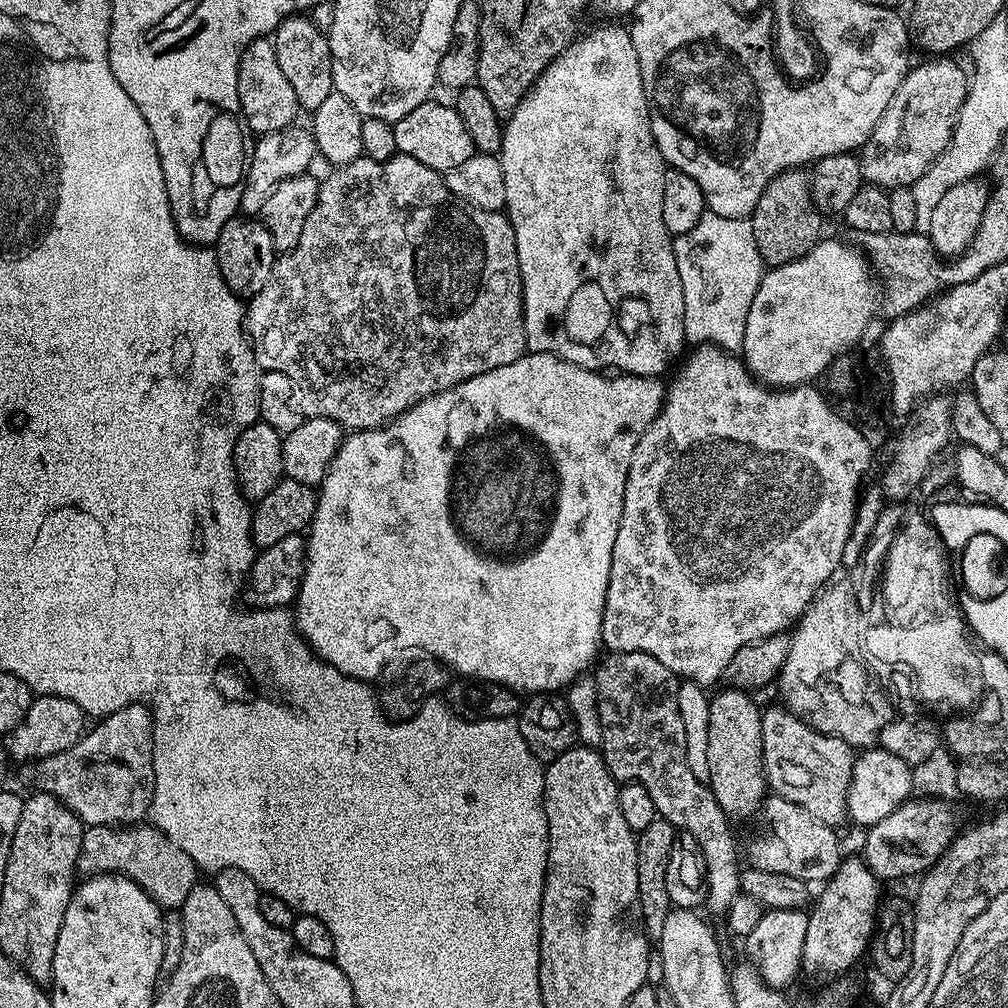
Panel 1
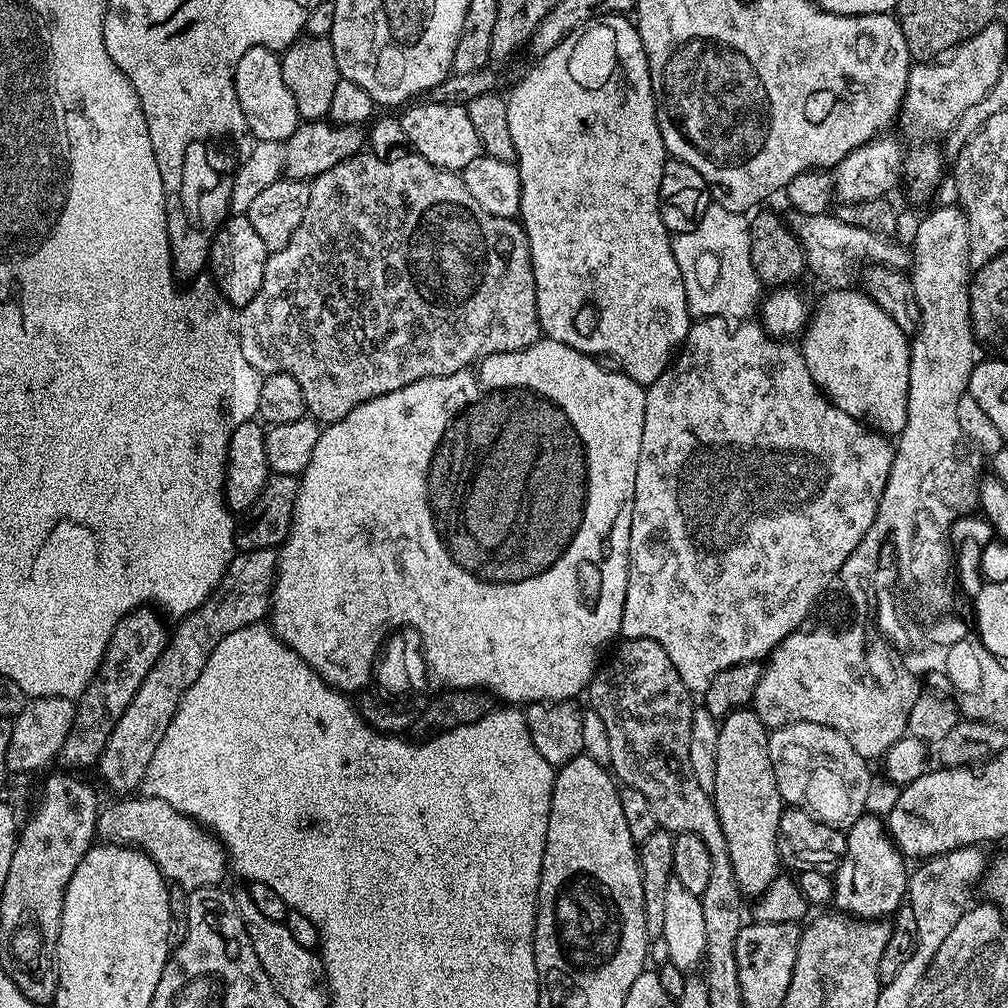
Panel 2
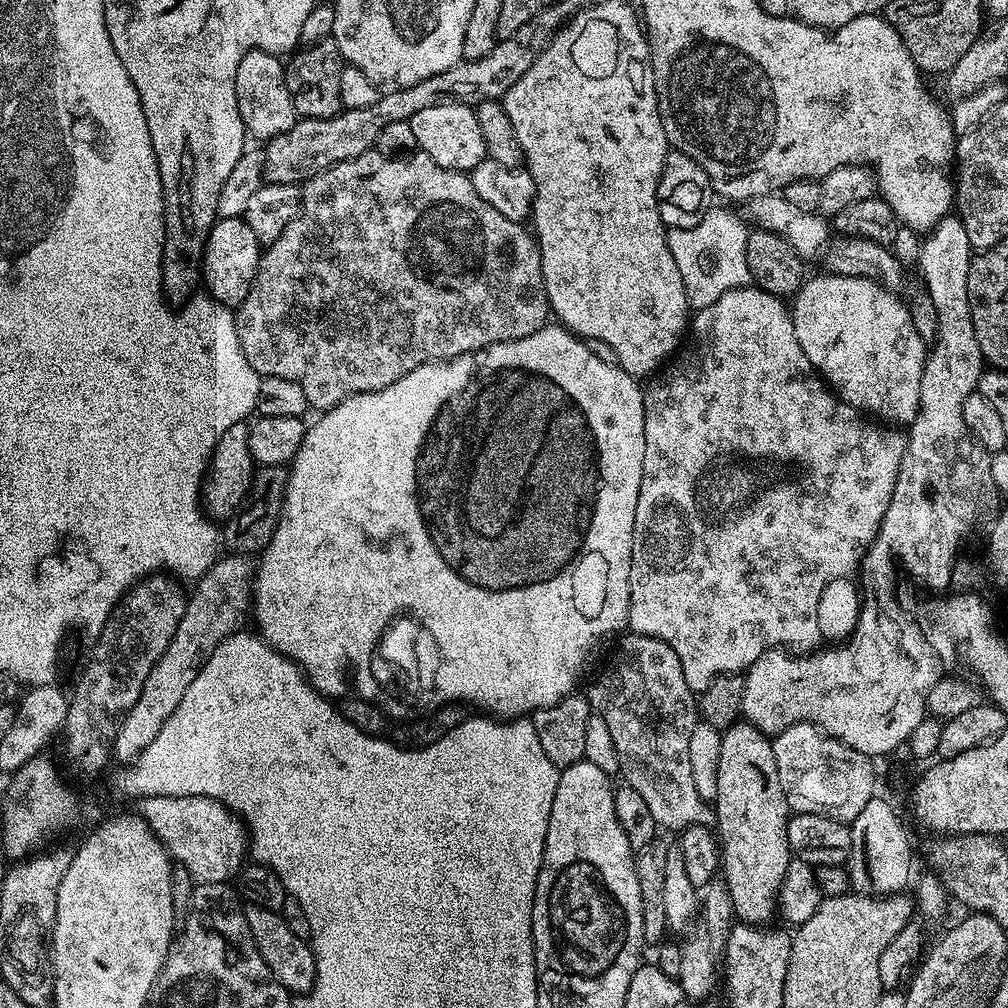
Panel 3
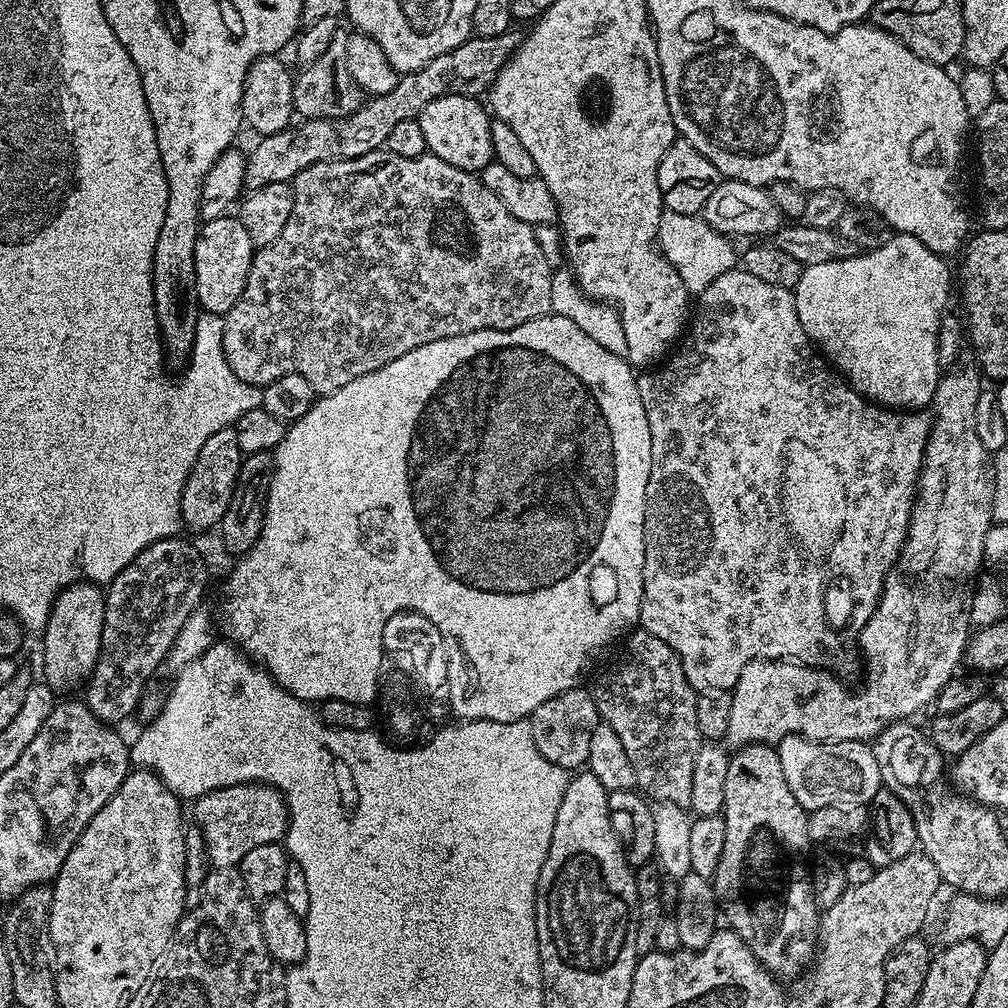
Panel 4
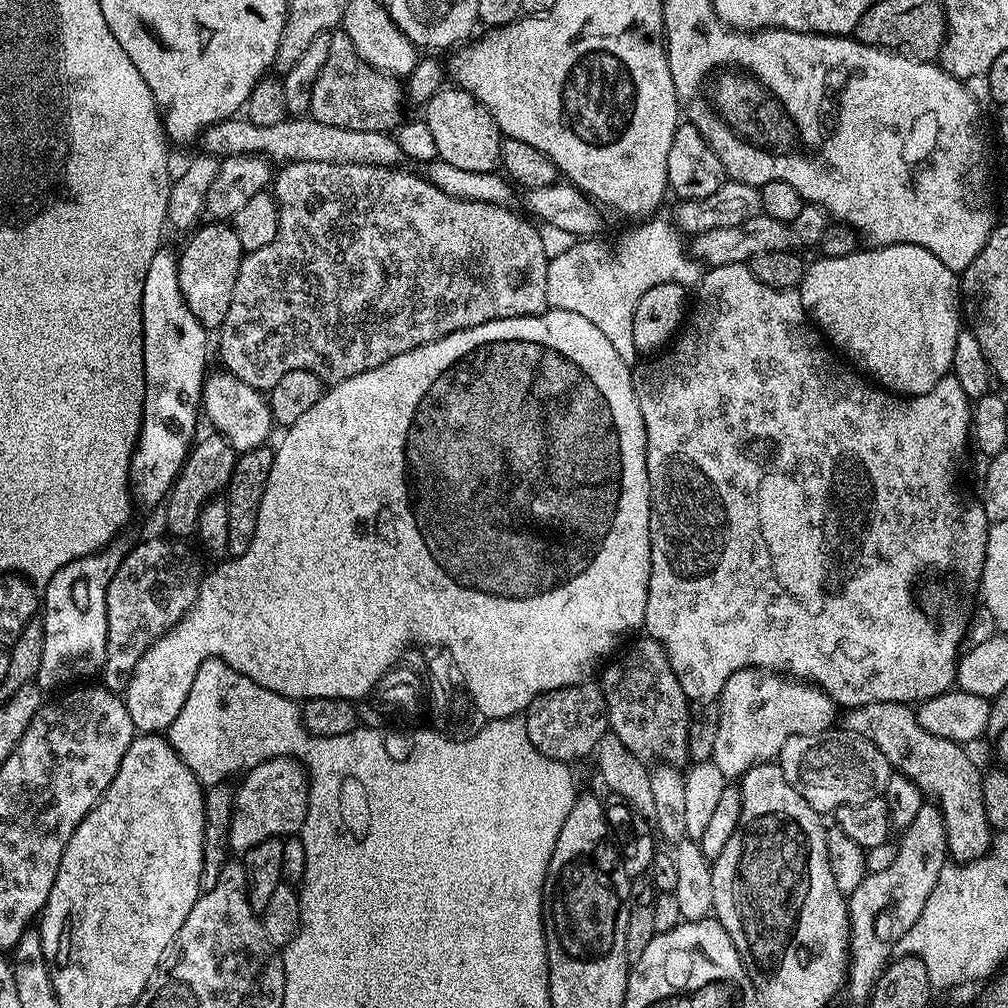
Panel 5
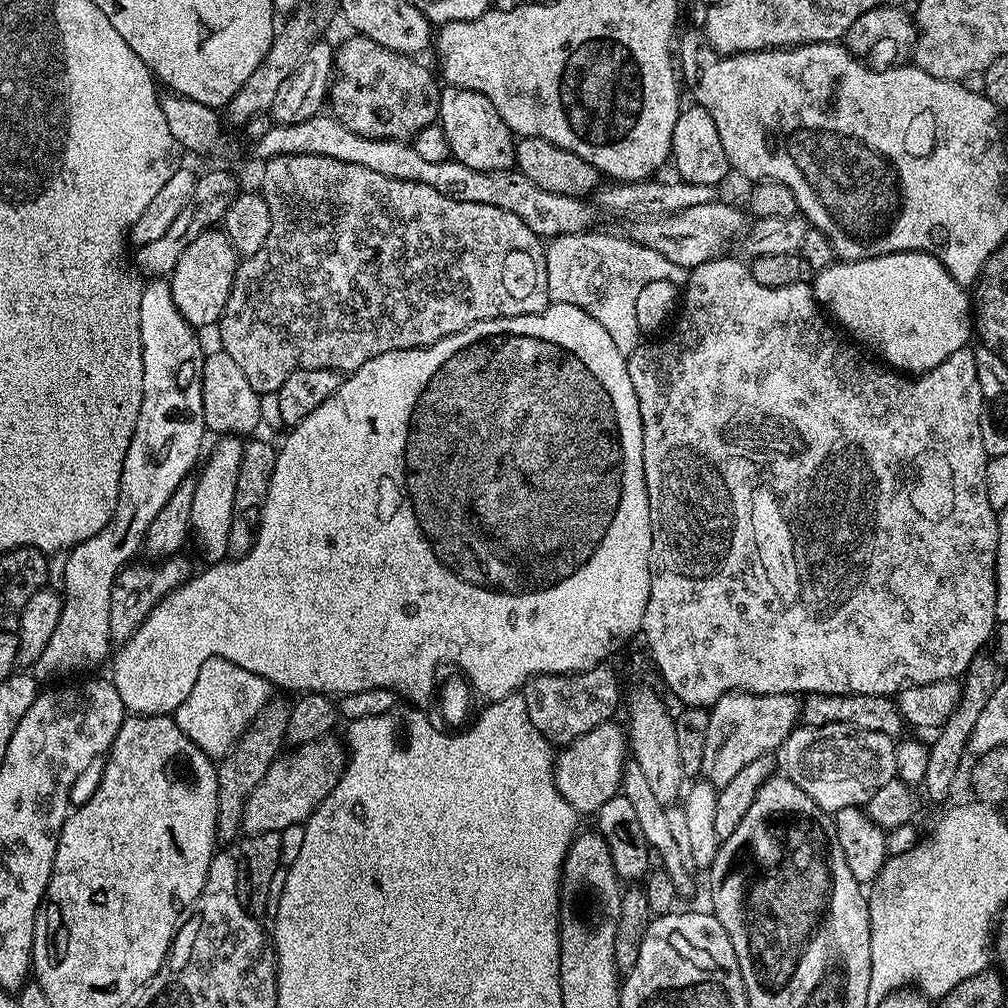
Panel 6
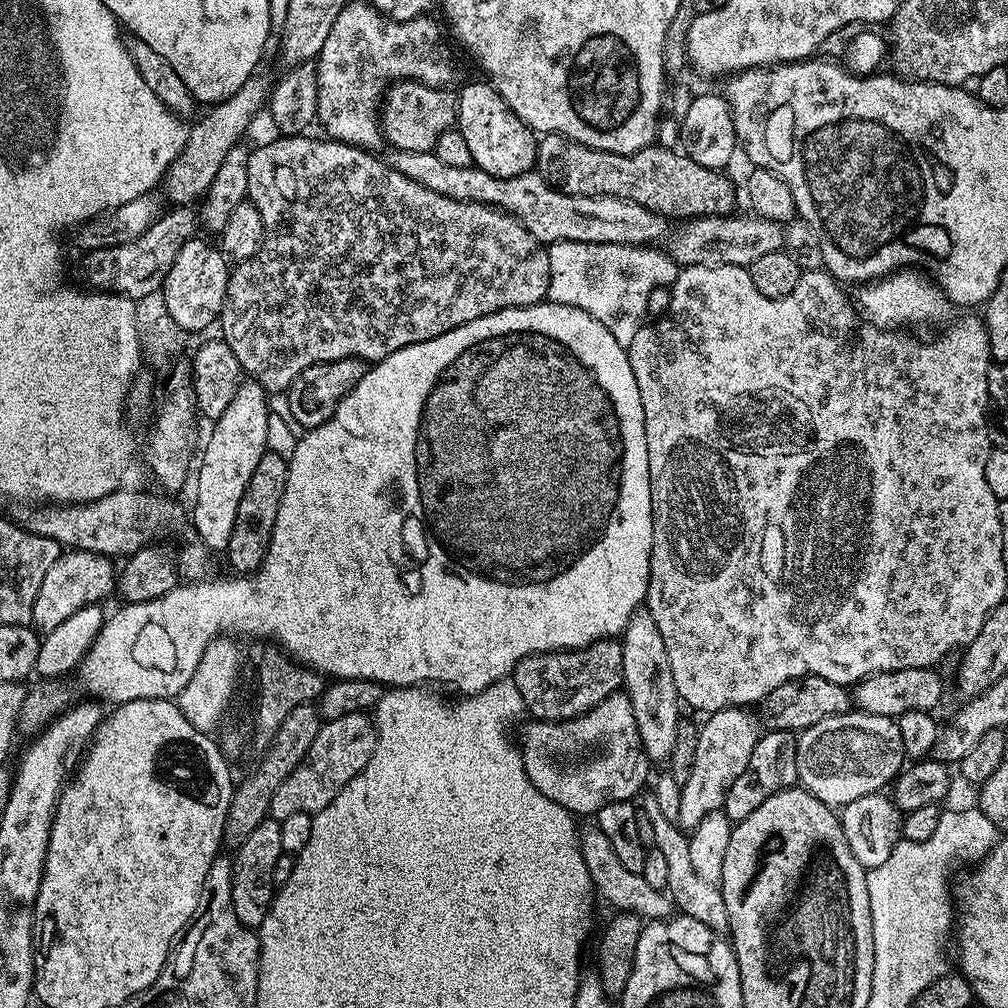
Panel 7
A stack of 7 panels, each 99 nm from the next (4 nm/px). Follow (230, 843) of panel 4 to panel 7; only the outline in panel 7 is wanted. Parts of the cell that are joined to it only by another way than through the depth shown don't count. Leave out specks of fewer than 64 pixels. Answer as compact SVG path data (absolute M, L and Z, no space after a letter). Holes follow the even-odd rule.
M363 712L321 723L318 738L314 738L304 761L284 779L278 790L274 790L270 802L271 819L281 821L299 812L315 814L330 806L330 802L334 802L343 788L364 769L366 762L370 762L376 748L377 731L373 717Z

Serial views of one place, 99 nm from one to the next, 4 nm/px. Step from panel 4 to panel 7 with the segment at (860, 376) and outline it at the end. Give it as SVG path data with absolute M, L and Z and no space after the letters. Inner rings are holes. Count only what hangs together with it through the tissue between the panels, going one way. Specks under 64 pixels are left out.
M900 269L859 289L857 303L865 317L880 328L898 330L910 324L932 324L947 318L952 305L931 279L917 269Z

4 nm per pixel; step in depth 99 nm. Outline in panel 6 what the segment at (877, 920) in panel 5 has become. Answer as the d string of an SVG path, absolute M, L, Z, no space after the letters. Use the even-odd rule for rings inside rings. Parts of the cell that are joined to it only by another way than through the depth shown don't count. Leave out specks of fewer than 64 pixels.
M978 654L968 663L968 671L962 677L960 684L960 706L943 726L935 733L936 741L931 741L926 762L926 778L922 785L922 792L932 800L944 800L952 783L956 780L956 771L960 768L960 759L968 752L968 741L975 729L978 714L982 713L983 706L990 698L995 688L1000 684L1002 670L985 654Z

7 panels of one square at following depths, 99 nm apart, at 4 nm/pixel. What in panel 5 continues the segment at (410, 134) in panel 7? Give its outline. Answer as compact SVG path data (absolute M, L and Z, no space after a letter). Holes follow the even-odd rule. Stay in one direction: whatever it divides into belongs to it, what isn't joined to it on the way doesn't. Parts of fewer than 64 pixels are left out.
M343 30L332 32L330 54L318 70L314 86L310 90L308 112L311 119L326 126L338 126L346 130L374 130L391 133L400 127L400 107L406 104L406 88L397 77L387 76L368 65L354 50L354 42Z

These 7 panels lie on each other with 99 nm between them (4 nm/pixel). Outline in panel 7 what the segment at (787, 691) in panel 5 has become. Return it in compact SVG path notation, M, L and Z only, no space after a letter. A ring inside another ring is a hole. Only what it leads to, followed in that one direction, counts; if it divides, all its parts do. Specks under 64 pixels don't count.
M744 706L723 708L711 713L705 724L699 725L698 754L694 754L694 766L690 766L690 778L682 785L682 807L678 810L678 823L681 828L691 830L711 812L721 811L724 799L734 786L734 778L746 770L754 746L758 746L762 735L762 724L751 716Z

